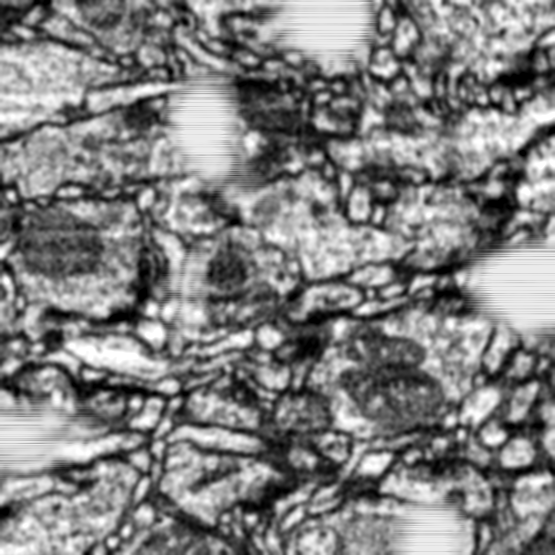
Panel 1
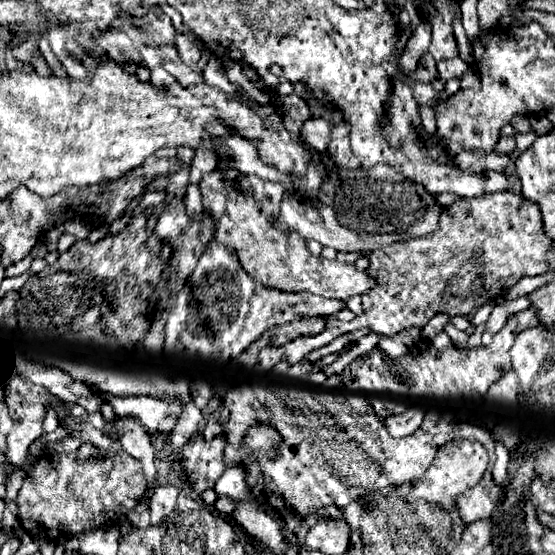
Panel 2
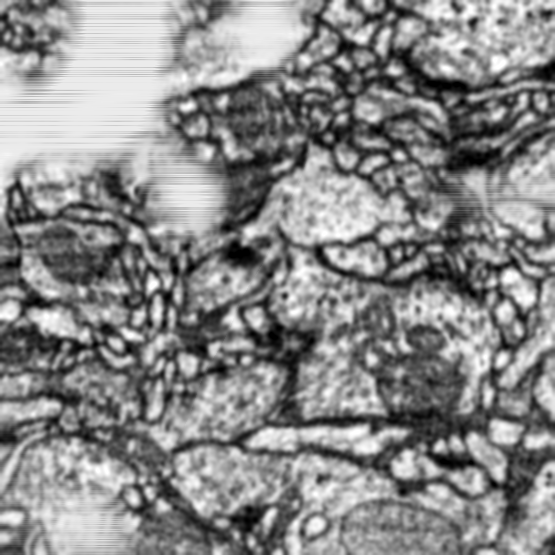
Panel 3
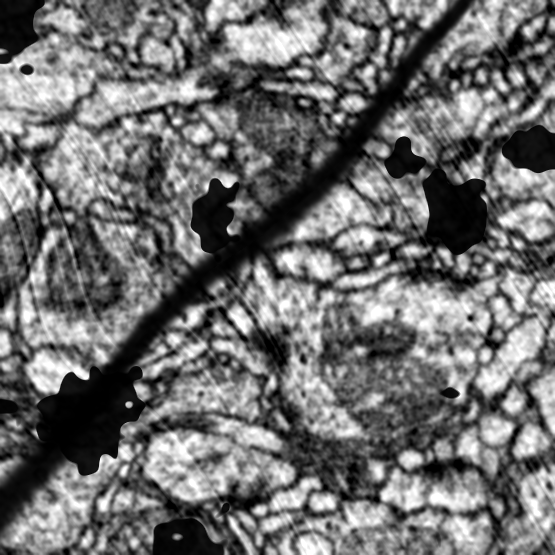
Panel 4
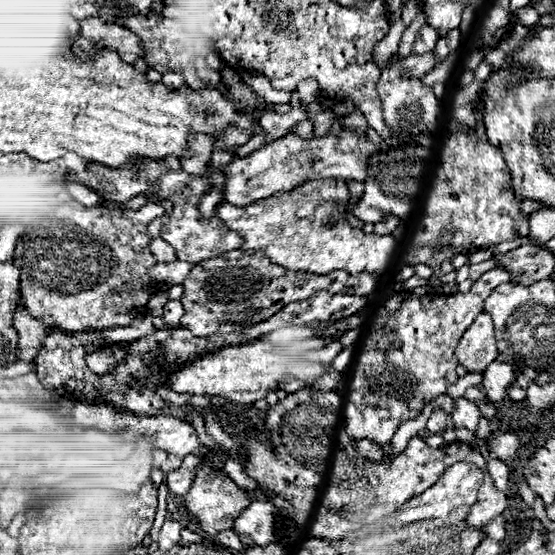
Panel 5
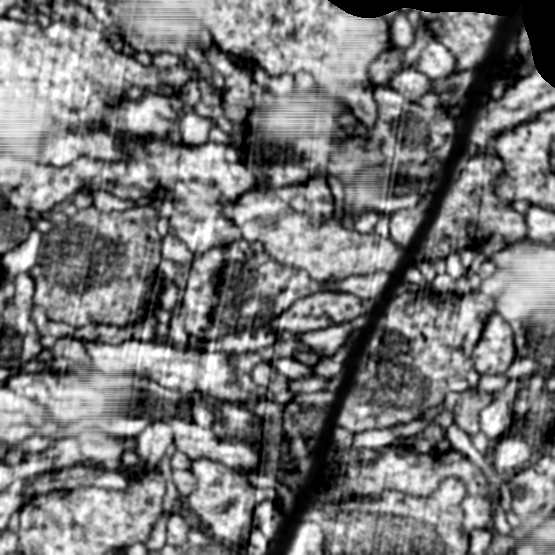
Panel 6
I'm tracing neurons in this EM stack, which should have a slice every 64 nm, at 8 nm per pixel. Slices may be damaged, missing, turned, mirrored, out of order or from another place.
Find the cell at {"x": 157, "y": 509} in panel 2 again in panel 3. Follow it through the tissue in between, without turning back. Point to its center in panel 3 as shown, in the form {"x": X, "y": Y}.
{"x": 132, "y": 520}

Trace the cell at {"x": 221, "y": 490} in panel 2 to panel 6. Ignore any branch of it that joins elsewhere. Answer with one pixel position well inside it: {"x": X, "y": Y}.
{"x": 271, "y": 520}

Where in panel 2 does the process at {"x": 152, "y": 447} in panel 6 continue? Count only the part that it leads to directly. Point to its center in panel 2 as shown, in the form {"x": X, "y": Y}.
{"x": 132, "y": 435}

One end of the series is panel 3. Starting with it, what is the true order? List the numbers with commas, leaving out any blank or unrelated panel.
3, 4, 1, 6, 5, 2

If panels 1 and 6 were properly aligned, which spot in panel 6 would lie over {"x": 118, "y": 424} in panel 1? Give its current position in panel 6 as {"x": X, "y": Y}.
{"x": 136, "y": 430}

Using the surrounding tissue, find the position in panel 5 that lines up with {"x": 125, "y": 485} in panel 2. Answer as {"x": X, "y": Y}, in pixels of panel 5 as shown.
{"x": 130, "y": 523}

